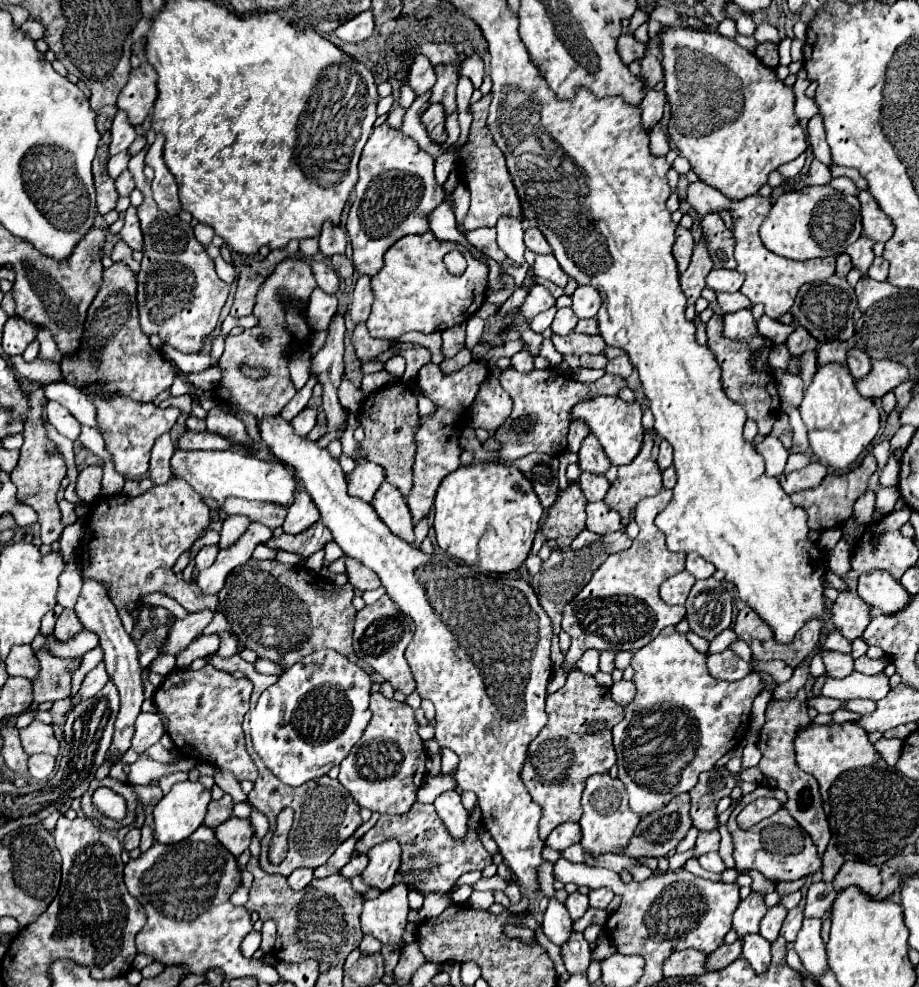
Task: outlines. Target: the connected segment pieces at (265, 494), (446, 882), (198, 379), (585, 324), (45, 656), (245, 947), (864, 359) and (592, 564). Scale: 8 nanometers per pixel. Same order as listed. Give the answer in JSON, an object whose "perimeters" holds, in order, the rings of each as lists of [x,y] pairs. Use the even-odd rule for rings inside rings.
{"perimeters":[[[[176,450],[170,460],[174,476],[186,480],[202,498],[212,498],[218,508],[224,506],[226,498],[244,498],[260,502],[276,502],[280,506],[290,506],[294,500],[296,480],[294,474],[280,462],[264,462],[250,454],[240,454],[238,450]]],[[[414,804],[410,812],[402,816],[382,816],[360,840],[356,840],[355,849],[360,853],[367,853],[374,844],[386,840],[388,836],[398,836],[402,844],[402,864],[398,868],[400,882],[412,884],[422,892],[450,892],[454,882],[464,874],[472,870],[484,870],[492,864],[492,856],[486,852],[482,842],[478,840],[476,828],[480,824],[480,810],[476,808],[470,816],[470,830],[468,836],[456,844],[448,836],[448,830],[444,828],[440,816],[436,814],[432,804]]],[[[212,366],[200,374],[190,374],[188,376],[192,384],[198,384],[198,388],[204,388],[204,390],[212,390],[216,386],[216,380],[220,380],[220,368]]],[[[596,318],[580,320],[580,322],[576,324],[574,332],[578,332],[578,334],[598,334],[598,322],[596,322]]],[[[36,652],[36,658],[40,660],[40,674],[32,680],[34,702],[42,704],[68,698],[72,690],[70,678],[80,668],[82,658],[60,660],[50,652]]],[[[250,932],[244,940],[242,940],[242,952],[244,952],[244,956],[252,956],[256,950],[258,950],[258,946],[260,946],[260,932]]],[[[850,348],[848,350],[848,358],[846,358],[846,366],[848,366],[848,370],[850,370],[850,374],[854,378],[860,378],[860,376],[868,374],[870,358],[860,348]]],[[[624,530],[620,532],[612,532],[612,534],[604,534],[598,542],[582,548],[582,550],[564,550],[564,552],[556,552],[552,550],[550,558],[544,560],[542,570],[532,578],[532,588],[540,600],[540,606],[544,608],[544,612],[552,618],[552,626],[554,626],[554,634],[559,634],[562,630],[562,610],[564,606],[584,588],[584,584],[590,580],[592,572],[612,554],[612,552],[620,552],[624,548],[628,548],[632,544],[632,540],[628,538],[628,534]]]]}

